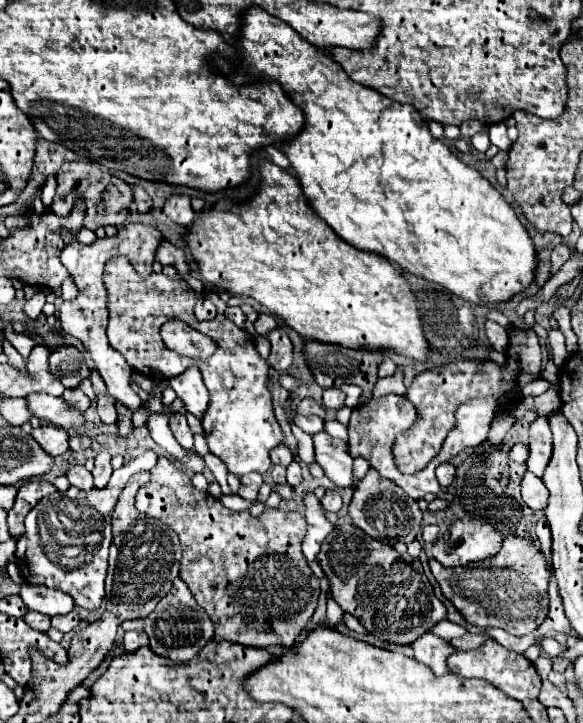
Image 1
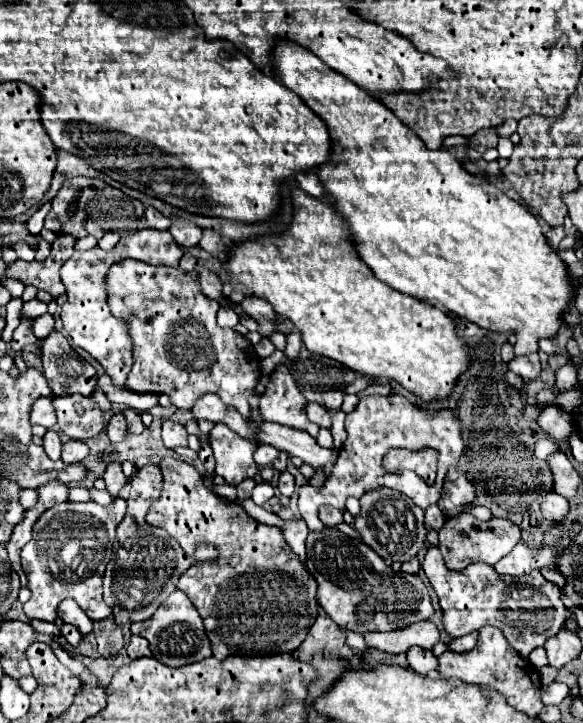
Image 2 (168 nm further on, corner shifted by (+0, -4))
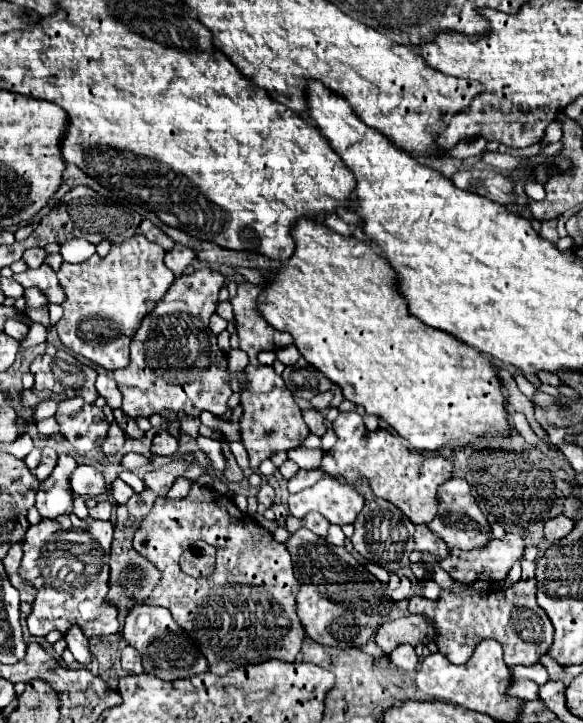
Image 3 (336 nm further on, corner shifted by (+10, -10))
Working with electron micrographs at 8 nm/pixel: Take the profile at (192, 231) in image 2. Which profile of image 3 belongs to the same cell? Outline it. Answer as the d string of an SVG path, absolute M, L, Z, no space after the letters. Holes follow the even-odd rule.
M175 244L167 254L165 254L165 264L175 272L175 276L181 276L181 270L191 264L195 258L195 252L183 244Z

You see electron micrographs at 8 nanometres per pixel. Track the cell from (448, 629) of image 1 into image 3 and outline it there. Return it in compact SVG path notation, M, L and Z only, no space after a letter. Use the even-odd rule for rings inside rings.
M411 614L407 618L397 618L381 624L375 636L375 644L383 650L383 654L391 654L399 644L411 644L411 646L423 644L429 632L431 628L425 622L425 618Z

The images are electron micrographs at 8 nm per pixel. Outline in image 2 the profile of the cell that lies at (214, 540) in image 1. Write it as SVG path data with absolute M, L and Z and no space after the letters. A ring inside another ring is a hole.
M167 456L163 458L161 468L165 478L163 496L155 500L155 504L151 504L147 512L147 524L165 528L187 554L193 554L195 546L201 542L211 542L219 550L217 562L193 564L177 582L177 590L189 596L199 616L203 618L213 656L223 660L225 656L271 656L281 652L297 652L319 614L319 606L315 600L317 584L301 564L299 556L287 546L281 530L253 520L241 504L219 498L217 494L207 490L199 472L191 464Z

